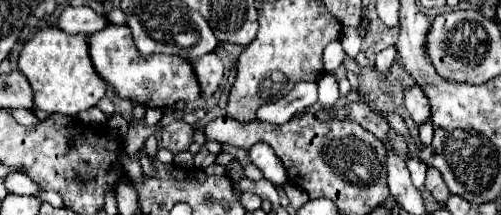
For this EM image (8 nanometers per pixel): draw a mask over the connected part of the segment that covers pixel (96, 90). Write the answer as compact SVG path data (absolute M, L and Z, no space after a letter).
M58 27L40 29L22 49L18 67L32 85L34 107L76 117L80 111L94 107L106 95L106 83L98 77L88 55L88 37L68 35Z

